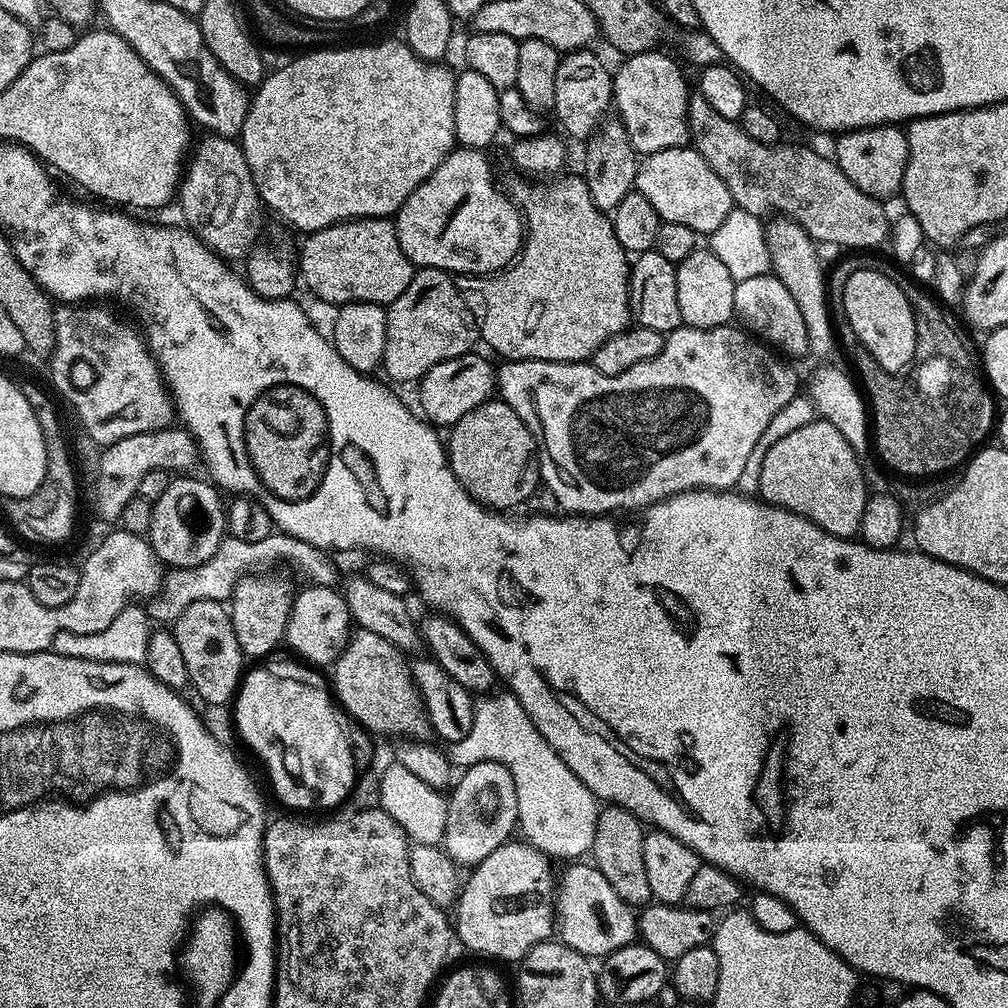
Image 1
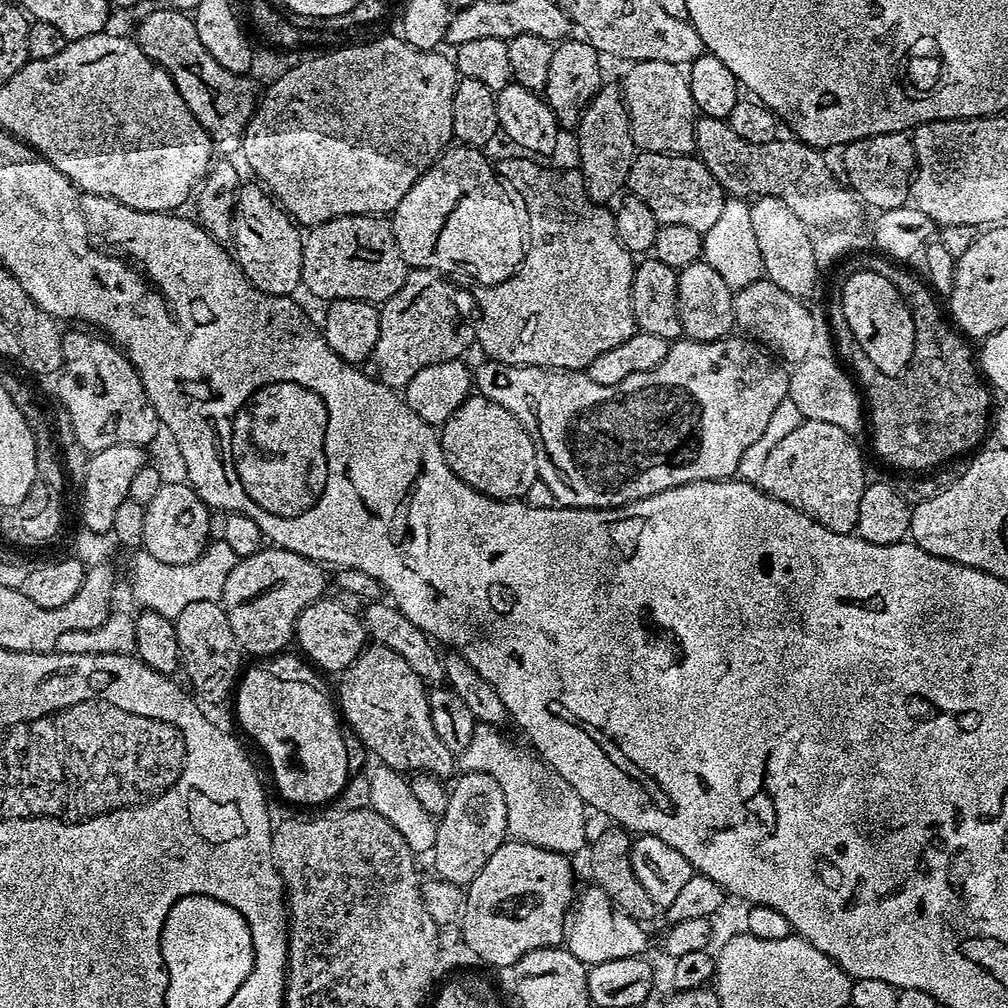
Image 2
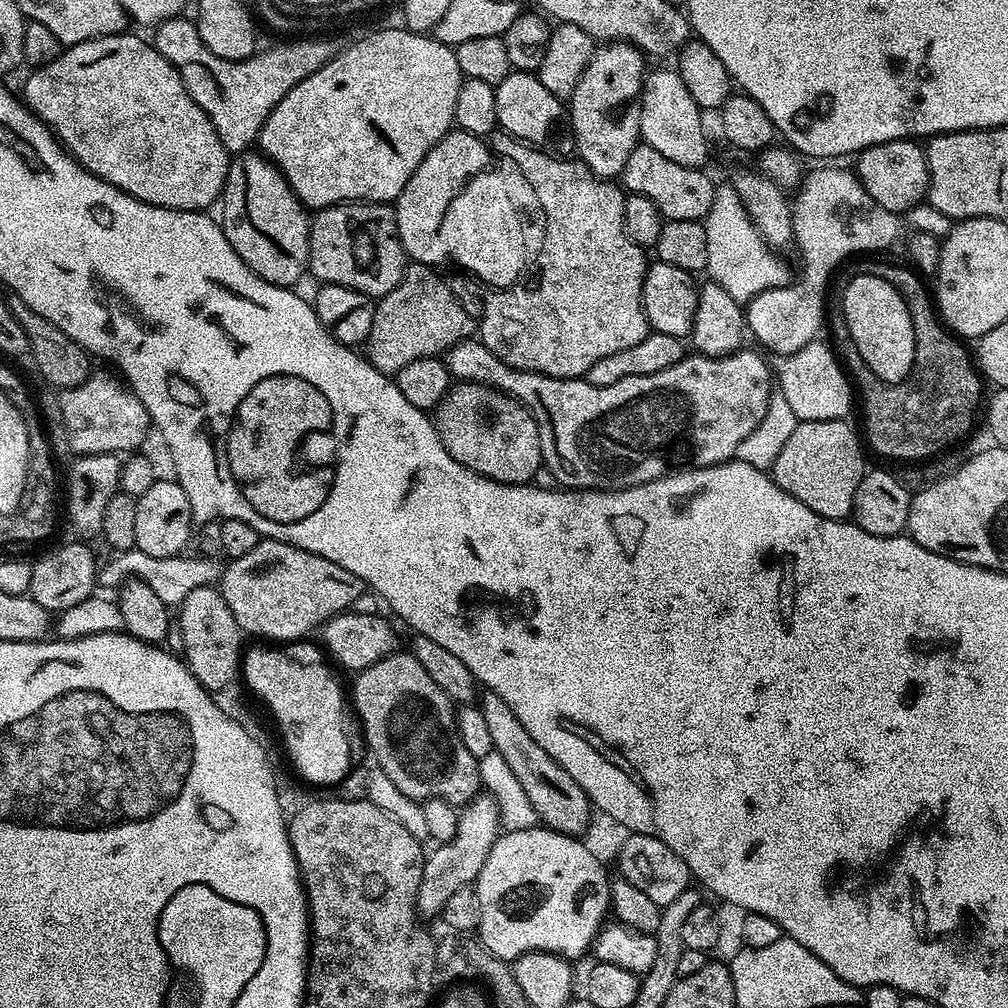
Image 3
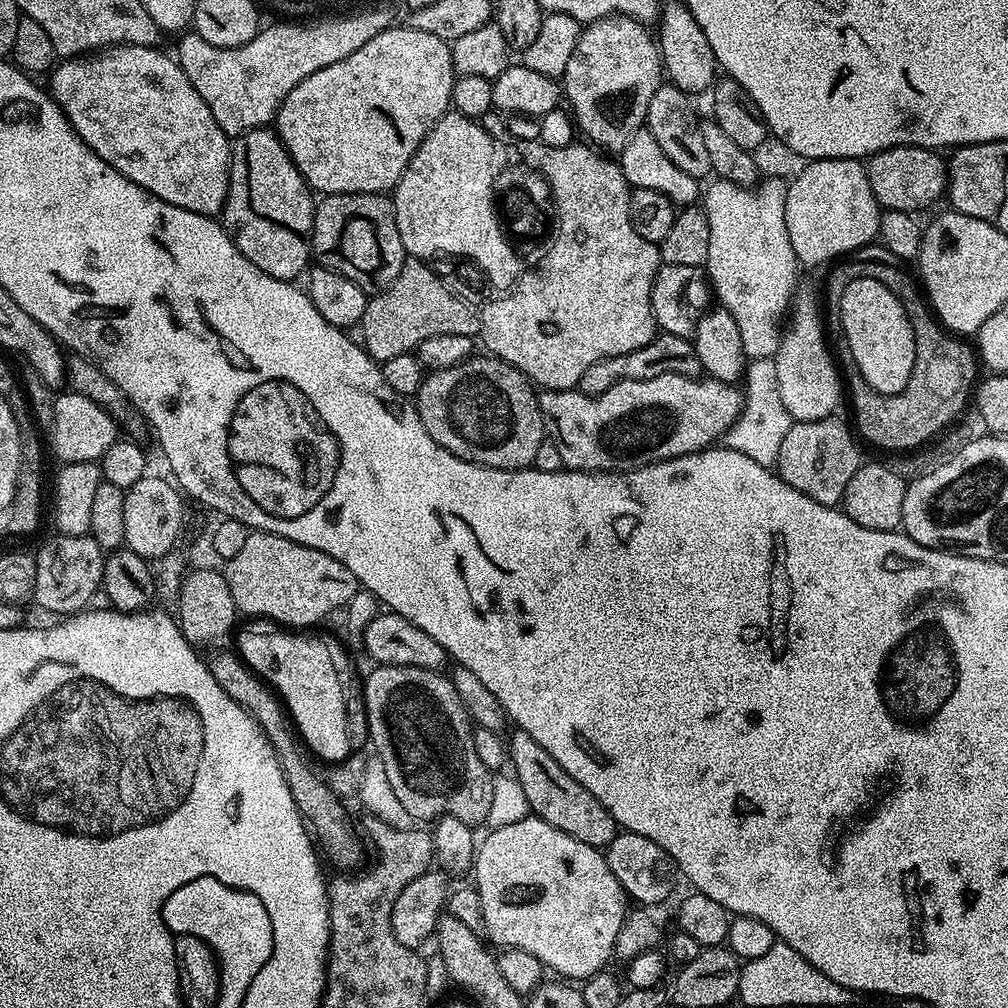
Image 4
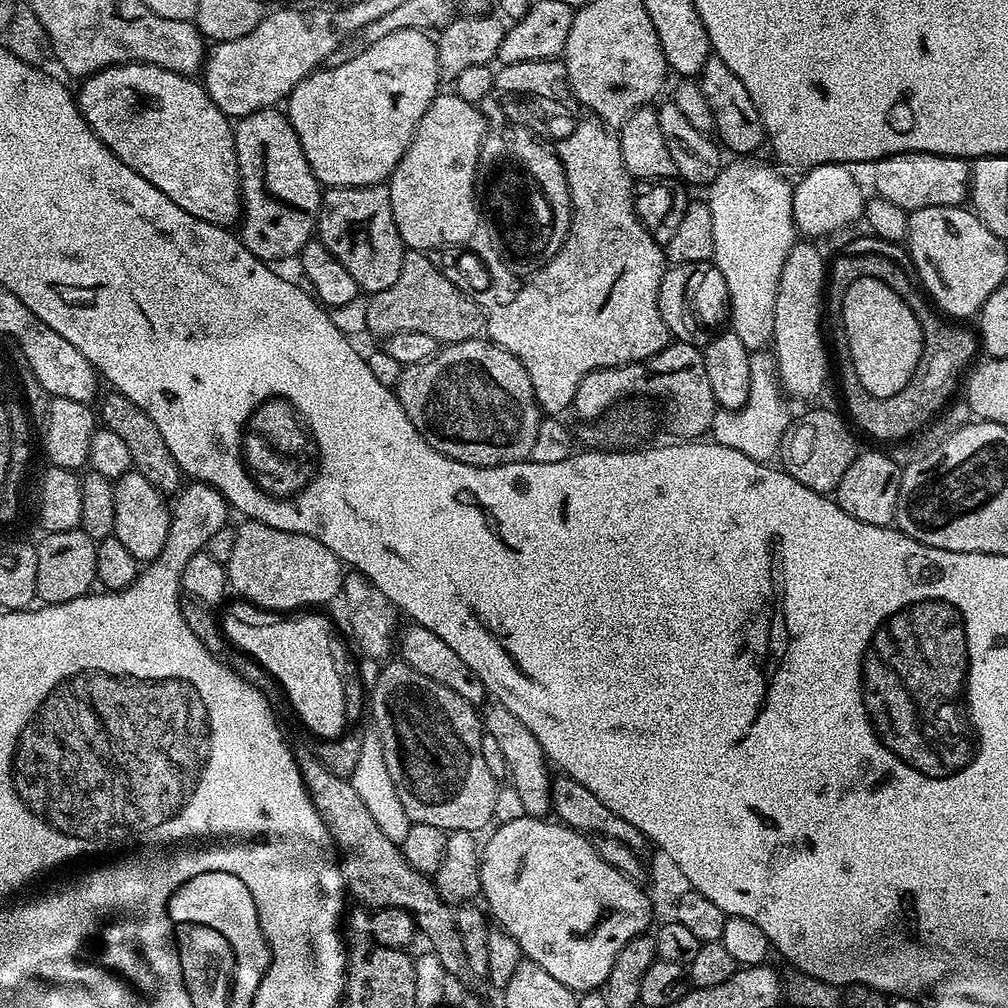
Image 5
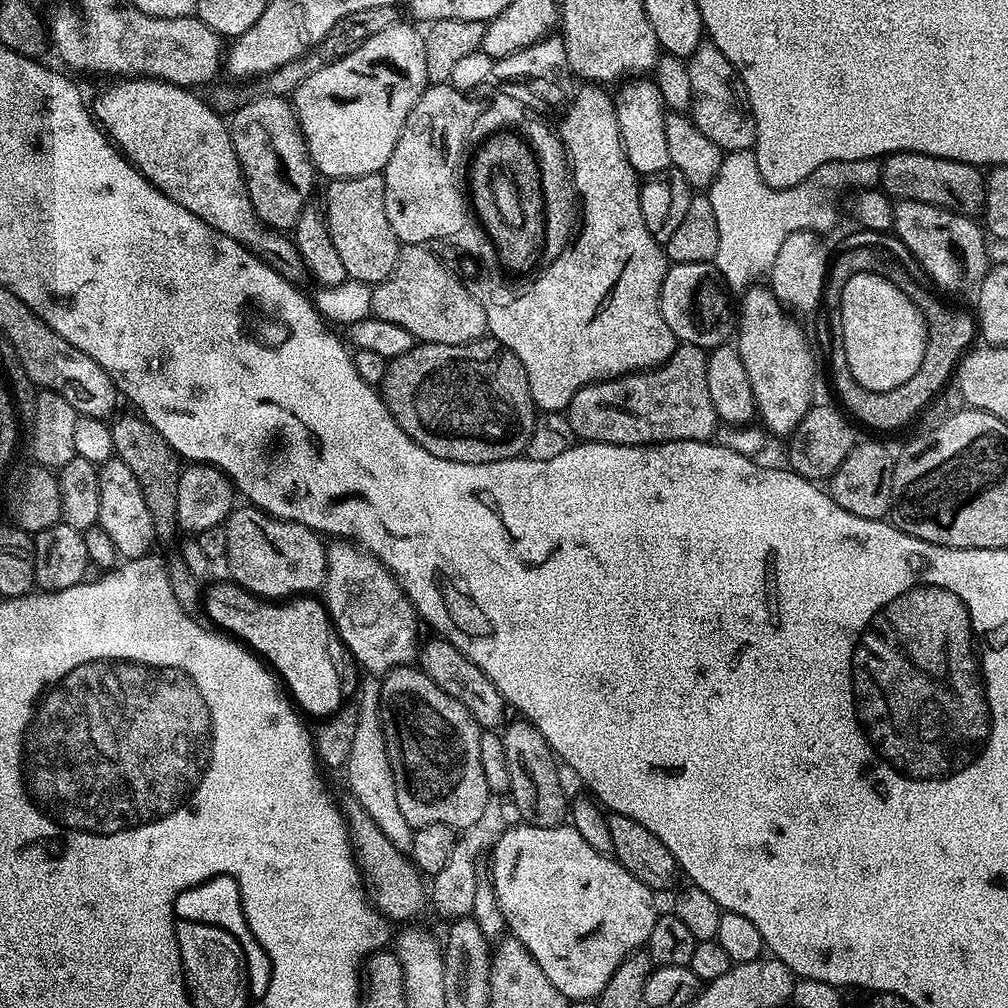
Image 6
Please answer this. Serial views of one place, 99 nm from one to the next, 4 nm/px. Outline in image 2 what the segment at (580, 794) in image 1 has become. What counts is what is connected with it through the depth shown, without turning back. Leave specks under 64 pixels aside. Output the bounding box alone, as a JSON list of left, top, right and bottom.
[458,723,586,854]

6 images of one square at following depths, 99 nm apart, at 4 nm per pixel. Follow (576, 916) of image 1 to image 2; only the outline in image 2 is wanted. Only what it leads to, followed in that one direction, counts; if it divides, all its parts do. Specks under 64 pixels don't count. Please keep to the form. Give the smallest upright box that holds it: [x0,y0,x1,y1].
[566,886,648,966]

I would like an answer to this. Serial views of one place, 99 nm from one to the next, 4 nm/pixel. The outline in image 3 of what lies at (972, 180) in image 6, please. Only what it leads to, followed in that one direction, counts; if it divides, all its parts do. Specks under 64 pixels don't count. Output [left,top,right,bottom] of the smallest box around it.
[854,139,928,214]

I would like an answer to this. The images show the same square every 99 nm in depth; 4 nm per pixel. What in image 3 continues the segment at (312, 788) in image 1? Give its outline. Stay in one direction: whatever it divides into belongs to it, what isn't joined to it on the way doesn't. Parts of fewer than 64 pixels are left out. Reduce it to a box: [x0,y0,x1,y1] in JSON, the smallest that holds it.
[242,643,353,786]

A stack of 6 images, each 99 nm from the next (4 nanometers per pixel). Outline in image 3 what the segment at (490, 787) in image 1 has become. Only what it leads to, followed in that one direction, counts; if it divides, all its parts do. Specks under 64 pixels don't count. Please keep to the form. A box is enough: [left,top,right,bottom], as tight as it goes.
[416,793,500,918]

